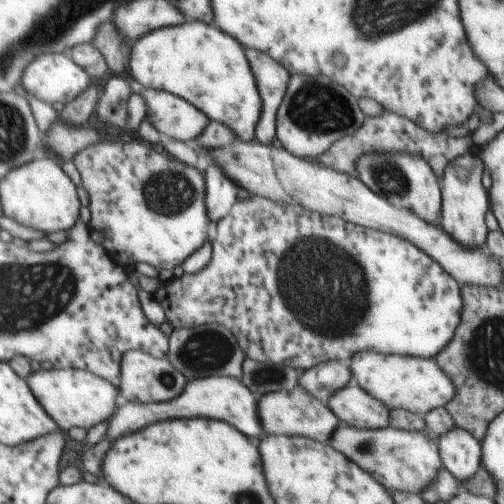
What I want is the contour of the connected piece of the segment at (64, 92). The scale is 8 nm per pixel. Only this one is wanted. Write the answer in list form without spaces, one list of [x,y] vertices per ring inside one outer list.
[[[62,53],[39,54],[35,60],[29,62],[22,70],[22,78],[19,87],[27,90],[32,98],[35,98],[46,104],[64,104],[76,99],[79,94],[85,92],[93,80],[91,76],[82,70],[77,64],[74,64],[68,56]]]

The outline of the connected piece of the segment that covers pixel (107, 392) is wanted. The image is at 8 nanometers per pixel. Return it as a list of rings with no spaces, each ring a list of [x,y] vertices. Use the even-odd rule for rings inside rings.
[[[71,368],[40,369],[30,373],[25,380],[35,398],[60,430],[66,432],[71,426],[88,430],[92,425],[109,420],[109,412],[115,400],[115,388],[113,384],[98,378],[97,375]]]

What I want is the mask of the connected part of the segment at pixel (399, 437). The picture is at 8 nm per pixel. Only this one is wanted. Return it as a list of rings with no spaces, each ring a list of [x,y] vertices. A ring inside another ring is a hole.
[[[338,424],[326,443],[332,450],[351,458],[357,466],[363,466],[367,474],[383,482],[387,490],[403,490],[415,495],[430,485],[443,468],[441,456],[438,454],[437,438],[429,431],[413,433],[402,429],[386,427],[383,429],[355,429]]]

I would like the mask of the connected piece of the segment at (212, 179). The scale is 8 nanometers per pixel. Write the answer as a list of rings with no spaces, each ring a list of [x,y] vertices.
[[[212,163],[204,172],[206,179],[205,208],[209,212],[210,222],[217,222],[230,213],[235,203],[237,187],[226,175]]]

